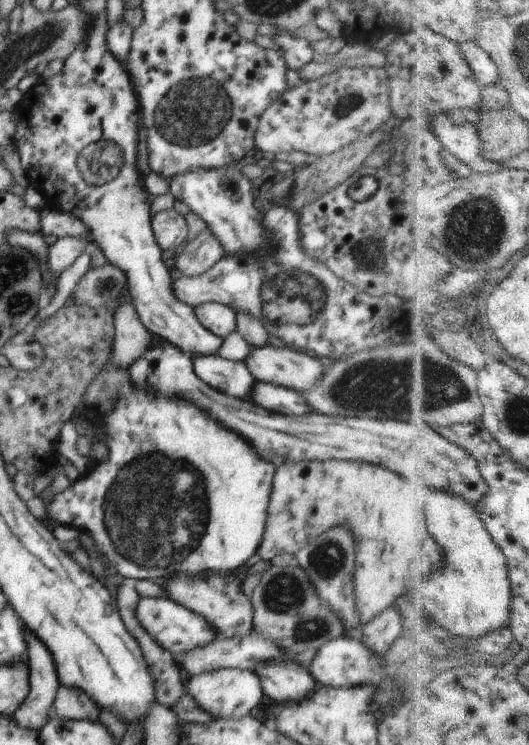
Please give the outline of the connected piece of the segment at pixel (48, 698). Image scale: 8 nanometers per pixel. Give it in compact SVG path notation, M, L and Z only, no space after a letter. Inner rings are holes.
M24 630L24 640L28 646L28 666L30 666L30 694L24 704L16 709L14 720L20 726L40 728L44 722L44 714L52 714L52 700L58 690L58 678L54 668L54 658L50 650L40 642L30 630Z

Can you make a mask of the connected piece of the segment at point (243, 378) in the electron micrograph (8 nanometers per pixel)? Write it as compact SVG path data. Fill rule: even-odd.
M198 356L192 360L192 364L196 376L210 384L212 388L216 386L216 390L228 396L244 400L250 398L250 386L254 382L248 374L248 367L242 366L242 361L224 360L218 356Z

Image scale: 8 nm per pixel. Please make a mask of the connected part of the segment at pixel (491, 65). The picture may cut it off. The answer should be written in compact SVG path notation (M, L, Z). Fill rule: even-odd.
M461 42L460 48L471 63L472 70L479 77L480 82L487 87L502 81L500 67L492 55L482 48L478 42Z

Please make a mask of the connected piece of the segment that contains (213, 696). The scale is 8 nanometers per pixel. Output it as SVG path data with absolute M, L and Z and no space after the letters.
M233 668L192 676L188 682L188 692L203 711L207 710L216 719L242 718L261 709L261 704L267 701L260 679L254 672Z

